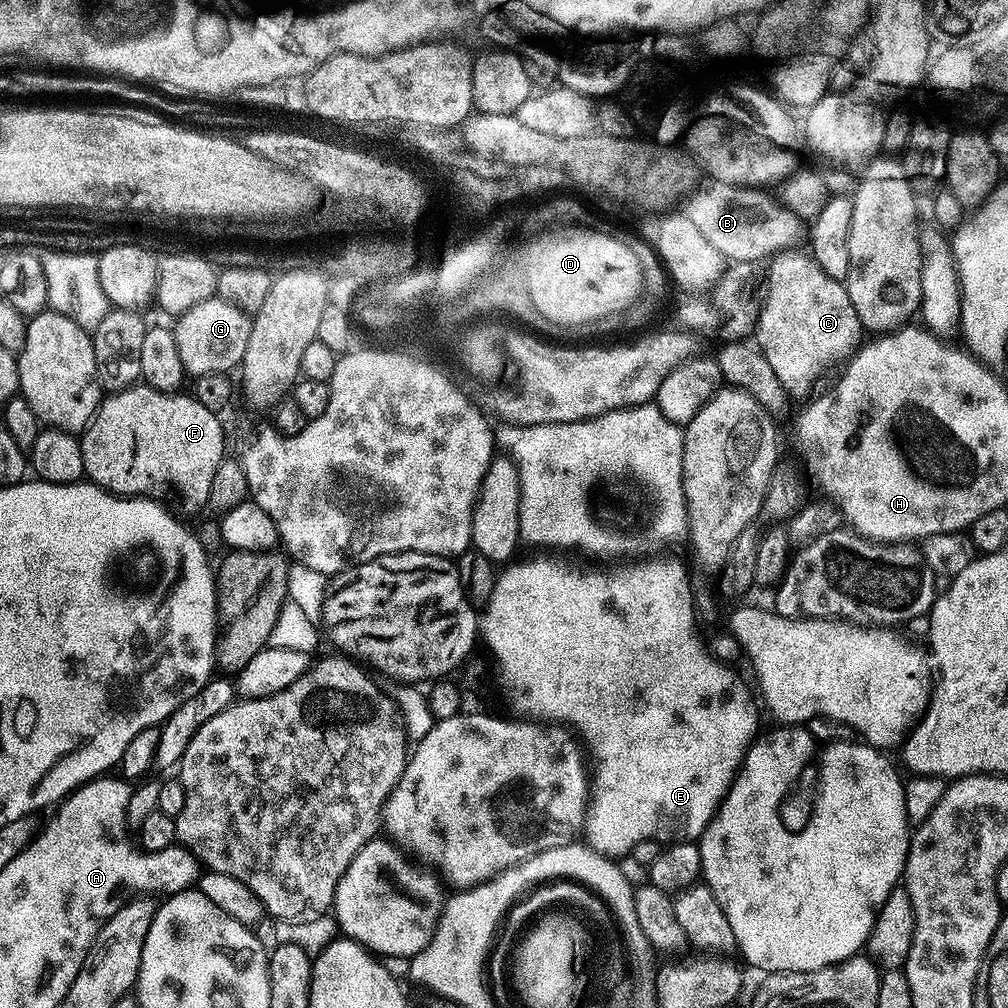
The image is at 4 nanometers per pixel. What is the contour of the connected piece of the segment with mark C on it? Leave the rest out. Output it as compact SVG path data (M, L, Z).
M796 251L778 252L767 261L764 305L756 320L754 335L775 377L792 398L807 397L813 391L812 383L831 364L847 361L862 343L860 319L854 314L850 294L843 283L830 278L807 251Z

